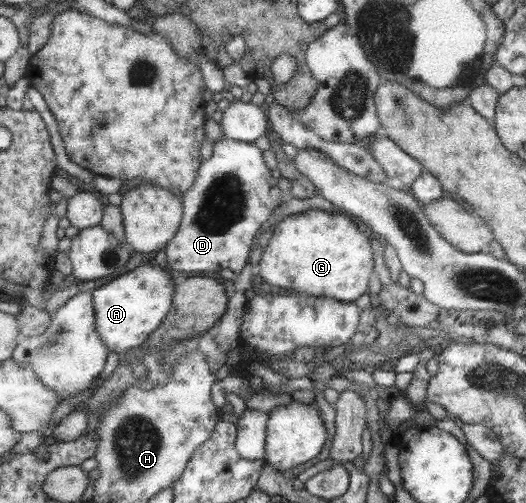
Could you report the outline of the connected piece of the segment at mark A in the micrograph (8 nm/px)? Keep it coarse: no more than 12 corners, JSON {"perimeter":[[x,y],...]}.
{"perimeter":[[140,265],[91,293],[109,351],[138,348],[171,311],[166,270]]}

